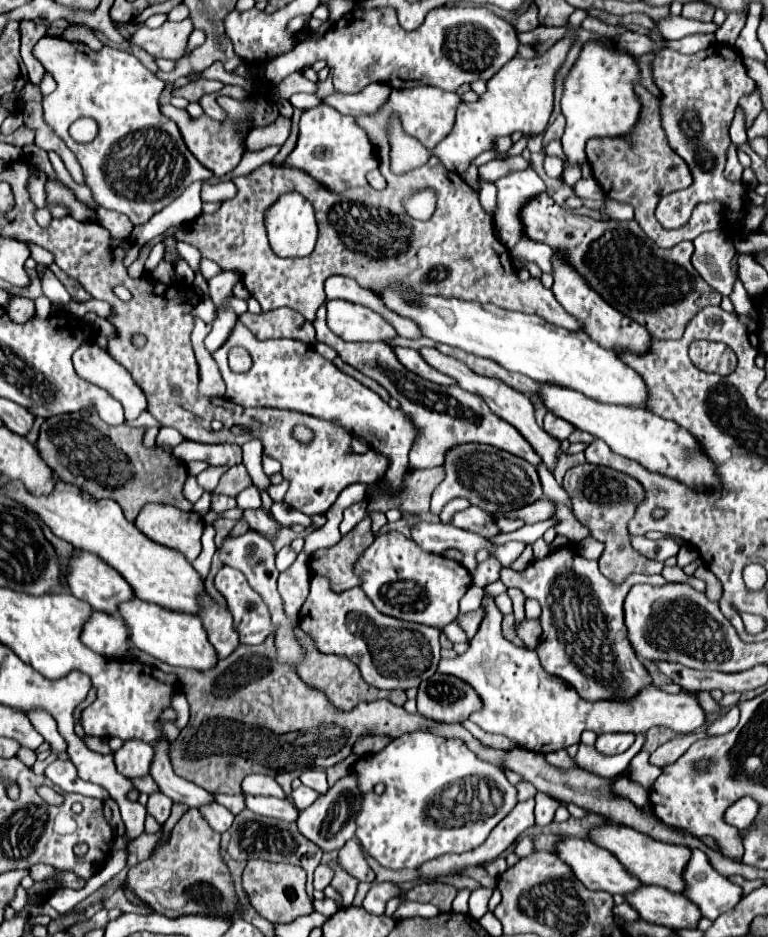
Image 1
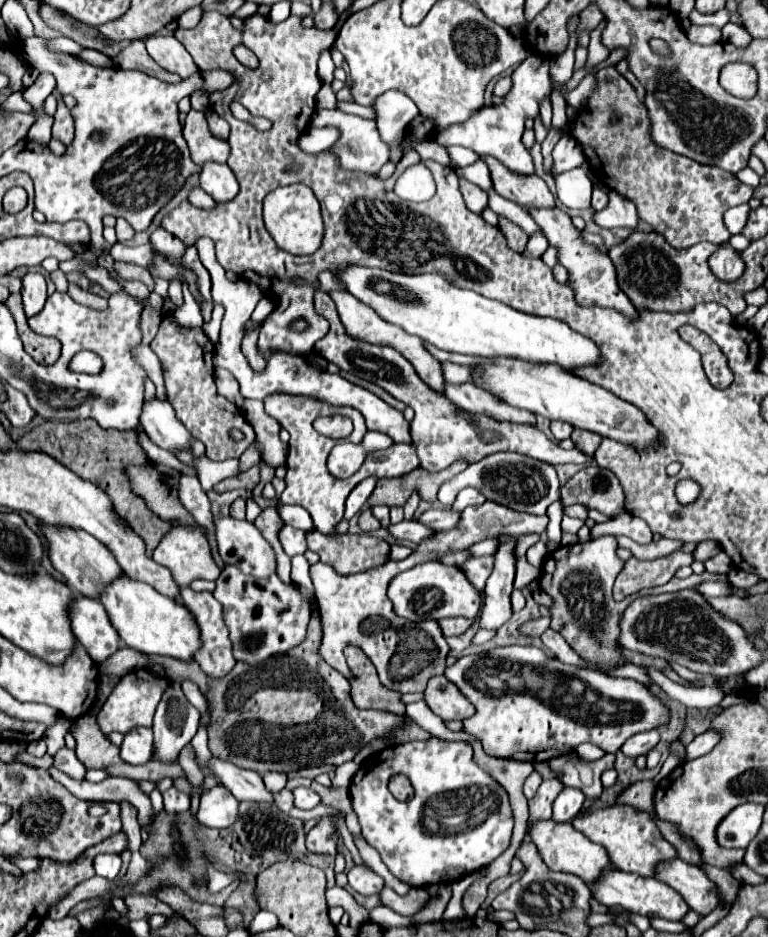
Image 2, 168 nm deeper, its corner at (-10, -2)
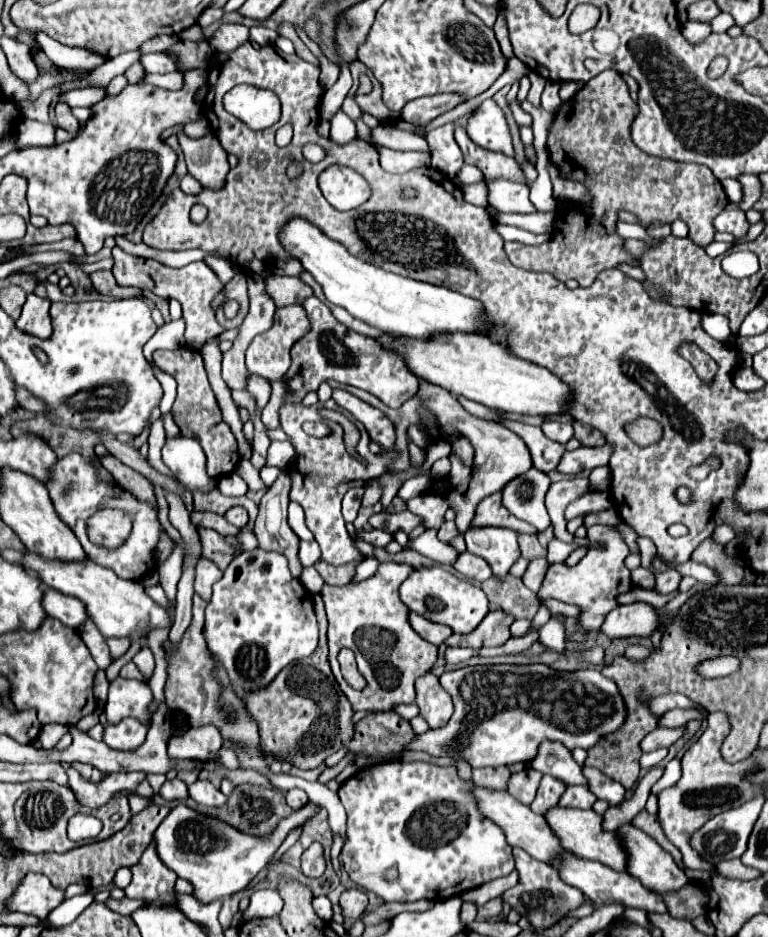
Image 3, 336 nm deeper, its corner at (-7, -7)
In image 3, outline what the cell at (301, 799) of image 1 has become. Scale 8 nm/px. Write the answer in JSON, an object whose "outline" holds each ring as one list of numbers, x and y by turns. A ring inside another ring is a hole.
{"outline":[[298,788,288,790,288,792,284,794,284,798,286,798,286,802,288,802,288,806,290,806,292,810,300,810,300,808,304,808,304,806,308,804,306,792,304,792,304,790,298,790]]}

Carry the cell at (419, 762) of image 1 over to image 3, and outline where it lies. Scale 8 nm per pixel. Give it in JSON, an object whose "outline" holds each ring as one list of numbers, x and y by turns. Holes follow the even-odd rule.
{"outline":[[388,760,388,762,372,764,372,766,366,766,366,768,358,770,350,780,346,780,338,790,338,796,340,796,340,800,342,800,342,804,344,804,346,812,348,812,348,830,346,830,348,840,346,840,346,844,342,848,342,854,340,854,344,870,348,872,352,882,356,882,364,890,376,892,378,898,382,898,386,902,414,902,414,900,420,900,420,898,438,902,438,900,446,900,450,896,462,894,466,890,472,890,476,886,482,886,482,884,486,884,486,882,490,882,494,878,506,876,506,874,510,874,514,870,512,848,508,846,508,842,504,838,504,832,492,820,482,816,482,812,478,810,478,804,476,804,476,796,472,792,472,782,460,778,456,766,436,766,436,764,420,762,420,760,414,760,414,762]]}

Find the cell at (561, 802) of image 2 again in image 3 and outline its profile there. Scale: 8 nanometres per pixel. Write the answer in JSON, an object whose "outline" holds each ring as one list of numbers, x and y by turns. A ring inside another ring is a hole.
{"outline":[[568,786,560,798,562,808,582,808,588,810,596,802,596,796,588,790,588,786]]}

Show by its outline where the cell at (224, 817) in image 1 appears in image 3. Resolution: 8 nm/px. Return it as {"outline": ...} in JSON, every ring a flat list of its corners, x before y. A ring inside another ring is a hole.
{"outline":[[196,780,194,784,188,786,188,792,190,792,190,796,192,796,198,804,202,804,202,806,206,806,206,808,224,806,226,800,228,800,228,798,226,798,218,788,214,788,208,780]]}

